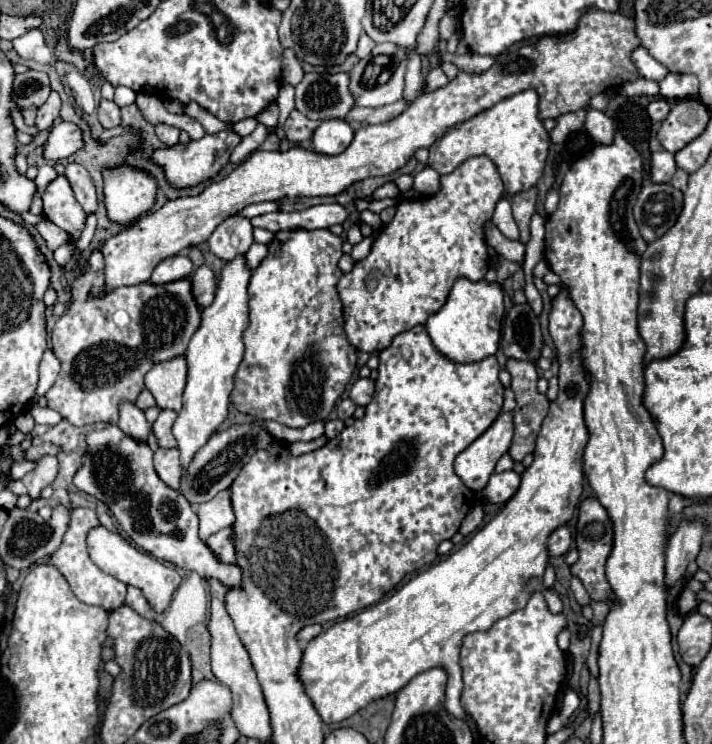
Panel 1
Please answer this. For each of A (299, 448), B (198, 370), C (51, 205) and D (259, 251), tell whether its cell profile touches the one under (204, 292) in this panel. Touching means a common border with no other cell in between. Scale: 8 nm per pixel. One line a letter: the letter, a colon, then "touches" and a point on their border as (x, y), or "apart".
A: apart
B: touches (214, 295)
C: apart
D: apart

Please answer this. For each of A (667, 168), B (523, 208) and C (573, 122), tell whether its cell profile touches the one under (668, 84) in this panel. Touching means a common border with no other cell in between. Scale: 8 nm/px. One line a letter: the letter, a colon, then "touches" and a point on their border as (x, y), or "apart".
A: apart
B: apart
C: apart

